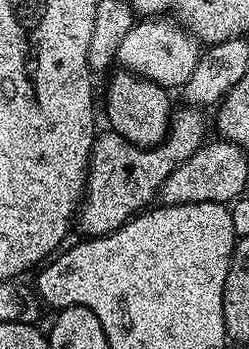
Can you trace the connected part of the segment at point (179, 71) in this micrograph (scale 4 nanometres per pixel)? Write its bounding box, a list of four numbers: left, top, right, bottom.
[116,16,199,91]

